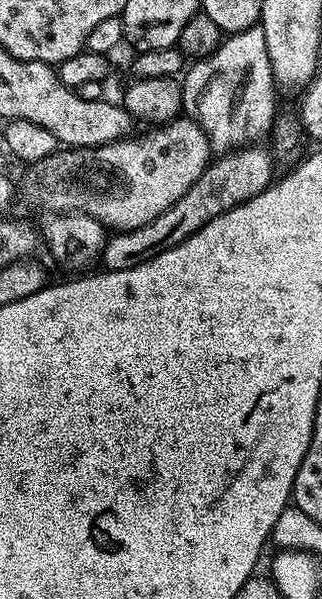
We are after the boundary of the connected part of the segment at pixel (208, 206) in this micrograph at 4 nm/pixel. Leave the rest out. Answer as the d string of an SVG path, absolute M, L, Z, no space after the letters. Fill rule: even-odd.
M248 146L235 154L226 154L215 159L206 165L204 174L196 178L192 190L188 190L188 194L184 194L180 202L168 206L168 210L160 214L160 218L152 218L152 222L136 230L120 232L107 239L104 253L105 271L132 270L132 266L140 266L156 258L156 254L164 254L164 250L172 250L172 246L180 246L180 242L196 234L196 230L212 222L212 218L248 202L256 194L269 188L272 184L271 172L270 156L262 146Z

